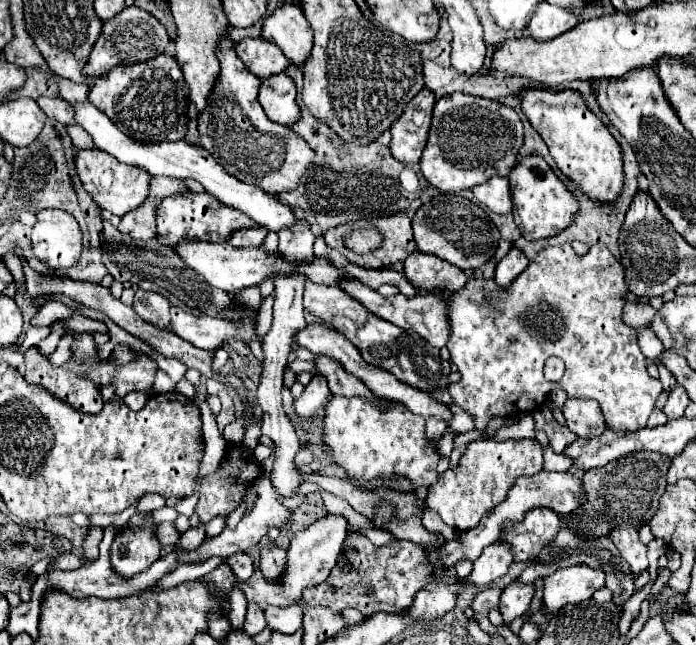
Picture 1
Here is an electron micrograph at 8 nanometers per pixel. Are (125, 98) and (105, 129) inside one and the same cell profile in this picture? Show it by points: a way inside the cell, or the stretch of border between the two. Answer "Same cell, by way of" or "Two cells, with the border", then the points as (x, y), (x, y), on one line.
Two cells, with the border (88, 99), (103, 114), (106, 114), (109, 120), (123, 134), (130, 136), (133, 140), (144, 143), (178, 142), (184, 140)

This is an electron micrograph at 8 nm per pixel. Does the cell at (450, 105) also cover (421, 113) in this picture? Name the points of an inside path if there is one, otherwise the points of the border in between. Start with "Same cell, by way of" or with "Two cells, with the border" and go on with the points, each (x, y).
Two cells, with the border (419, 165), (422, 158), (423, 150), (427, 145), (436, 100)

